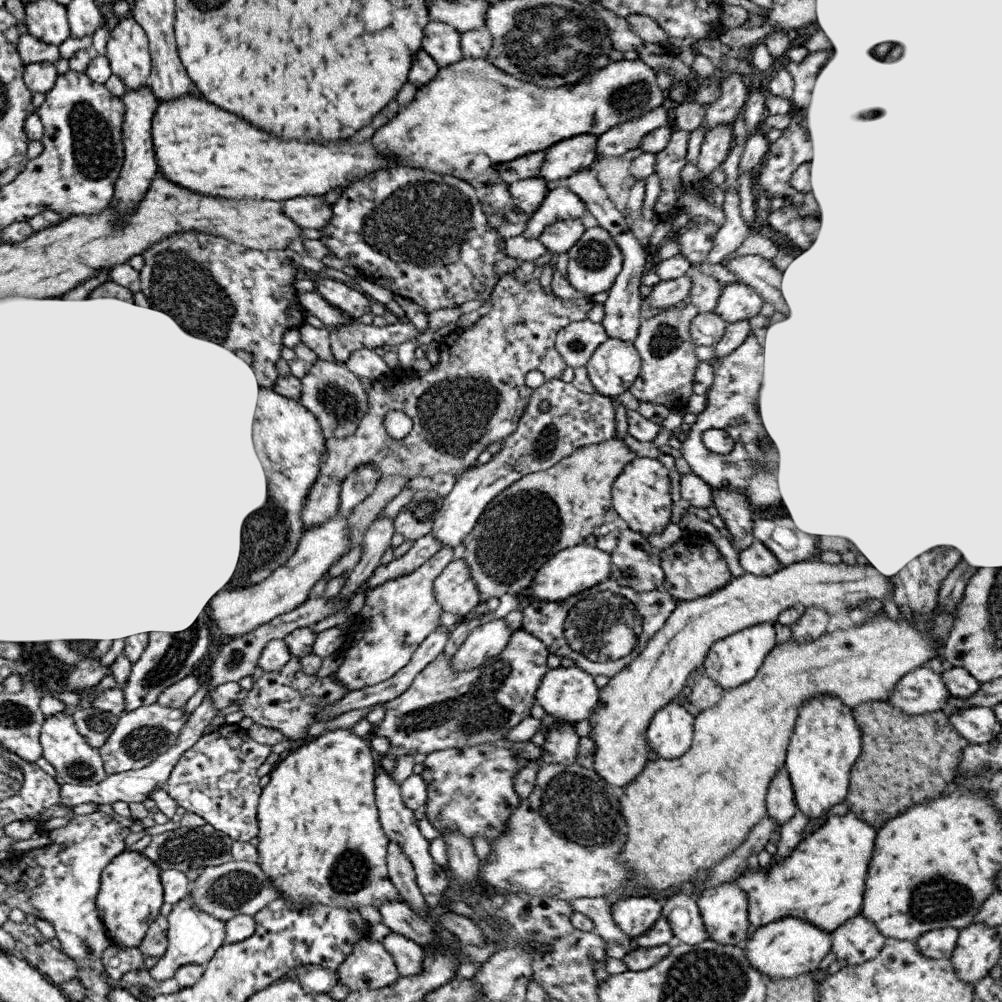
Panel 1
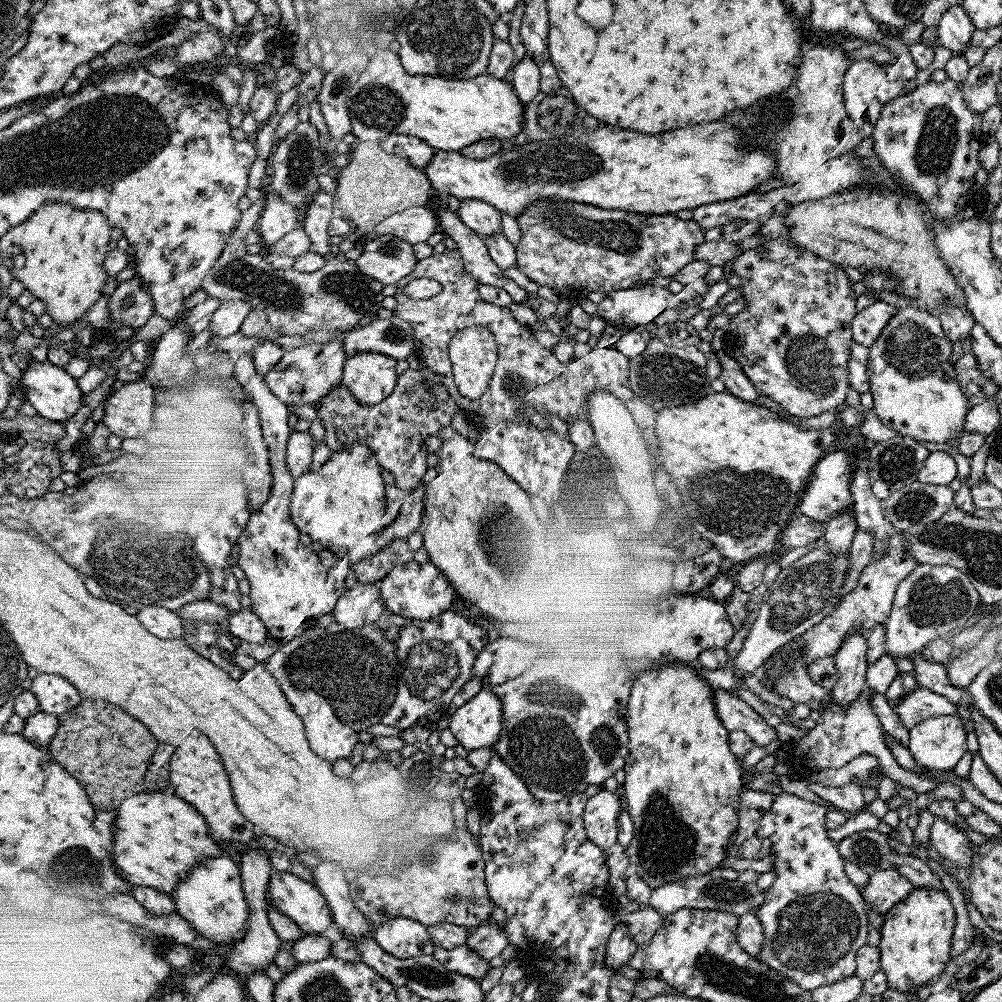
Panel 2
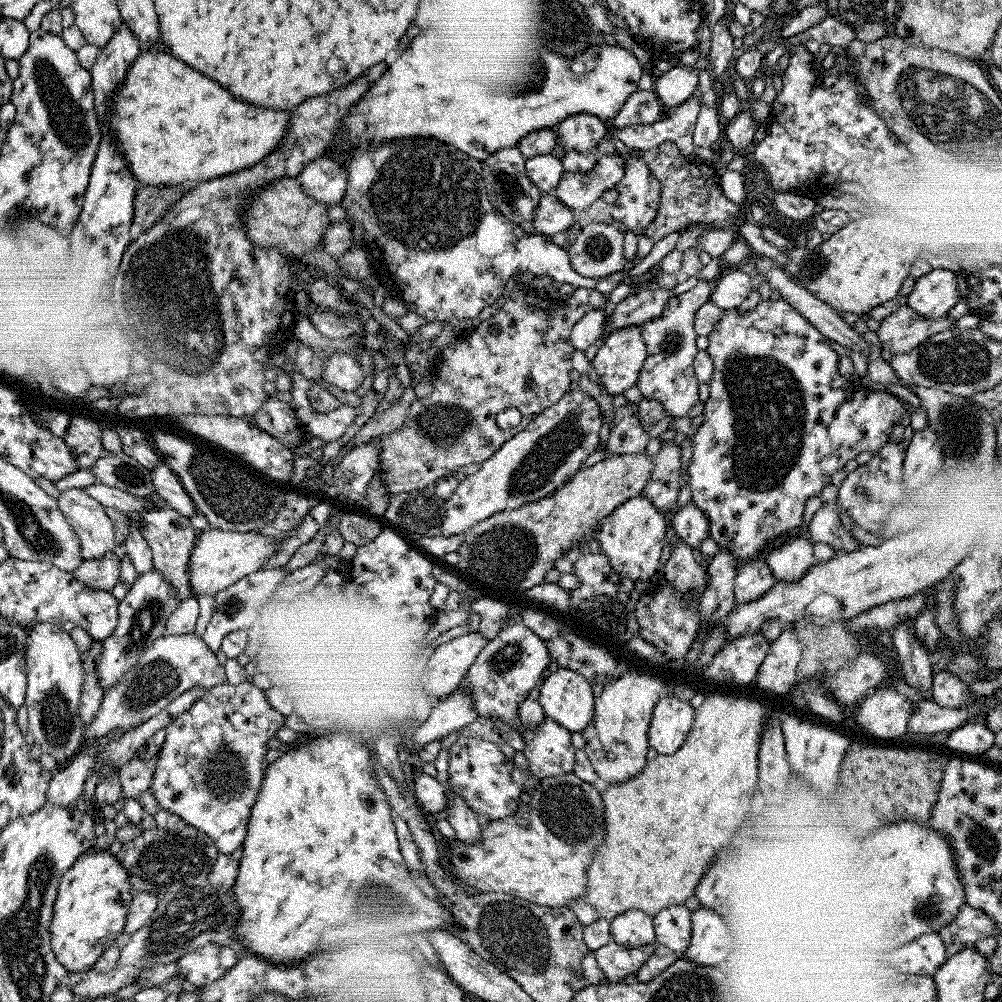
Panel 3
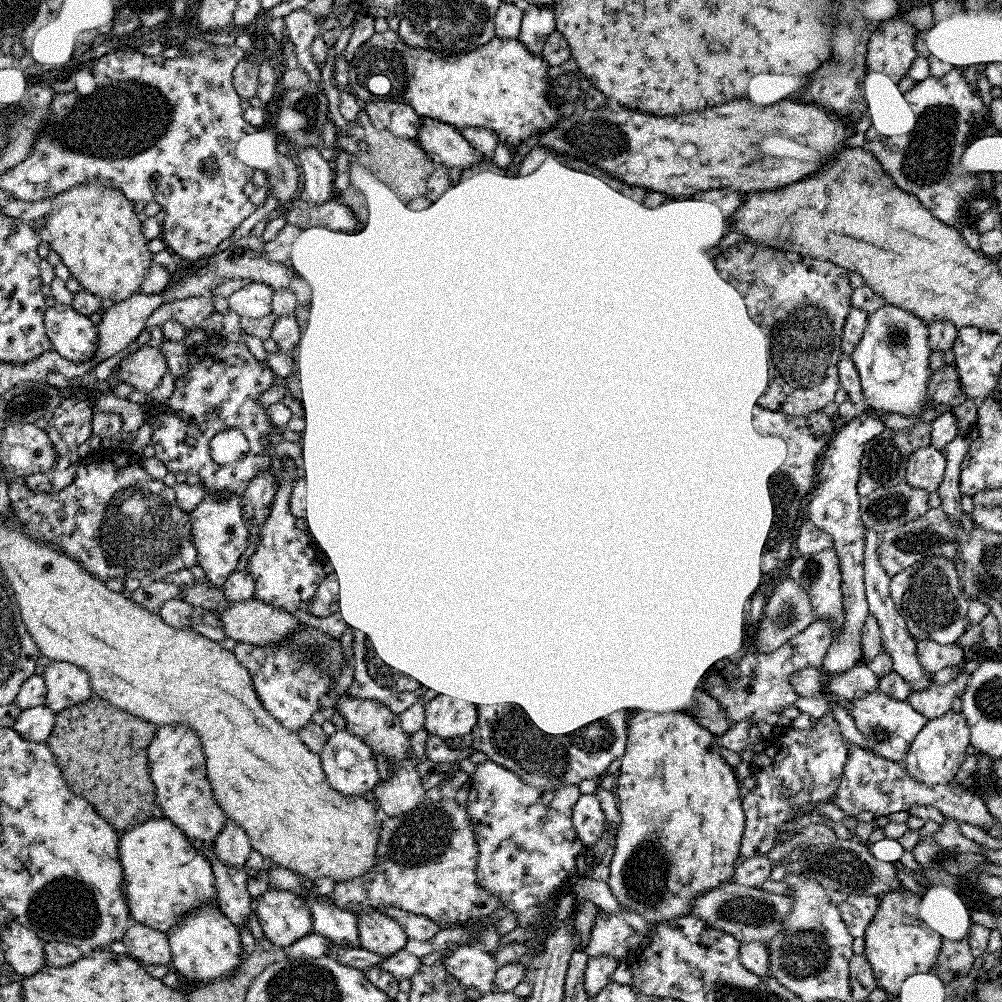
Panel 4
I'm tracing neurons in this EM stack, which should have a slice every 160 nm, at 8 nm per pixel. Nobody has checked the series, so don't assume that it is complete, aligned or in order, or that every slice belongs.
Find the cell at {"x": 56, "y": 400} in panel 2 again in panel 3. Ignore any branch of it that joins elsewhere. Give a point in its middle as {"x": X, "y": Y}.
{"x": 933, "y": 293}

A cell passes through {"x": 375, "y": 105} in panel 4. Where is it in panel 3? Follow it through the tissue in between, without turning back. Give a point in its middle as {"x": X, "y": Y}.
{"x": 641, "y": 109}

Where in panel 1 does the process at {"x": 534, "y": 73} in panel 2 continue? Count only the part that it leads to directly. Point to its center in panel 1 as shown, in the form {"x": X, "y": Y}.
{"x": 441, "y": 44}

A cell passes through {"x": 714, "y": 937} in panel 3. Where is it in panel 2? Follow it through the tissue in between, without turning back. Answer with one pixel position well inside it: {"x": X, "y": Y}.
{"x": 298, "y": 899}

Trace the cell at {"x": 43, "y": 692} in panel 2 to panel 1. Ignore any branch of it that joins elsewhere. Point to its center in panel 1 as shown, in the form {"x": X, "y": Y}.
{"x": 922, "y": 692}

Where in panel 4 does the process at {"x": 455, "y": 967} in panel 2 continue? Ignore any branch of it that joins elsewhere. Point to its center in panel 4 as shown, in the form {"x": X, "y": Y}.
{"x": 473, "y": 967}

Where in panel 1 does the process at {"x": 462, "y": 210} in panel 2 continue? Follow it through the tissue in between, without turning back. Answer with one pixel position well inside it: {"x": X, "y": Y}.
{"x": 528, "y": 194}

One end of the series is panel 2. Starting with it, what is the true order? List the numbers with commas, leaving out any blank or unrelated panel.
2, 4, 1, 3

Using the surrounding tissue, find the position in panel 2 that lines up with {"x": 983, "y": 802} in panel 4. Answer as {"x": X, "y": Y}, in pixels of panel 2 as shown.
{"x": 992, "y": 780}

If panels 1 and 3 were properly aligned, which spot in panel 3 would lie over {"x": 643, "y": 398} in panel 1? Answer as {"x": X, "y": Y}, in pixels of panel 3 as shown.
{"x": 648, "y": 406}

